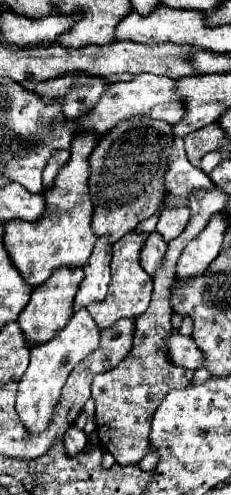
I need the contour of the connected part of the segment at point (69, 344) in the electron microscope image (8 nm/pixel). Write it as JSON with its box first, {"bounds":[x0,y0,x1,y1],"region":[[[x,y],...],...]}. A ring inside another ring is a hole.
{"bounds":[17,308,101,432],"region":[[[83,308],[67,322],[67,326],[61,332],[57,332],[55,338],[43,344],[33,344],[29,348],[31,362],[19,382],[19,392],[17,392],[17,414],[29,432],[41,432],[49,426],[67,376],[77,366],[77,362],[81,362],[89,352],[93,352],[99,346],[99,340],[101,340],[101,330],[97,328],[87,308]]]}

